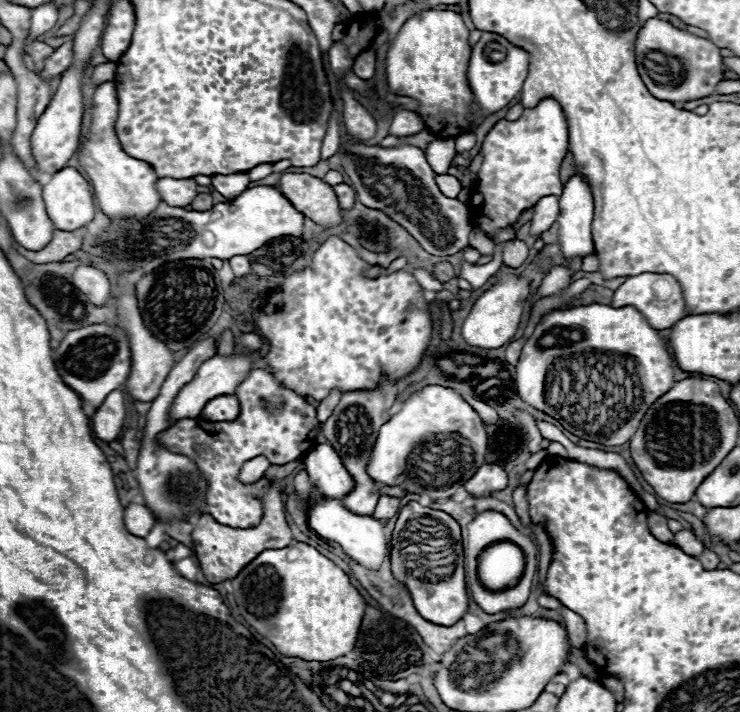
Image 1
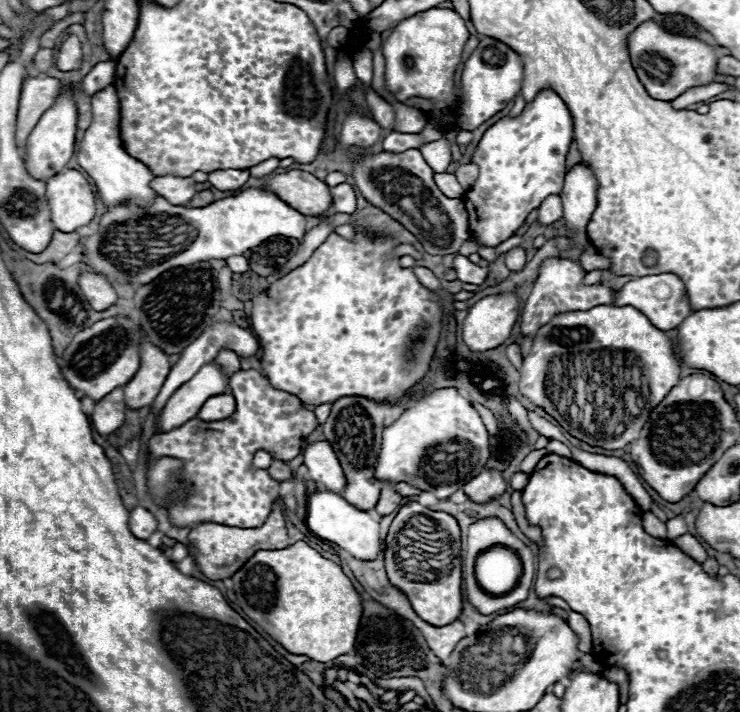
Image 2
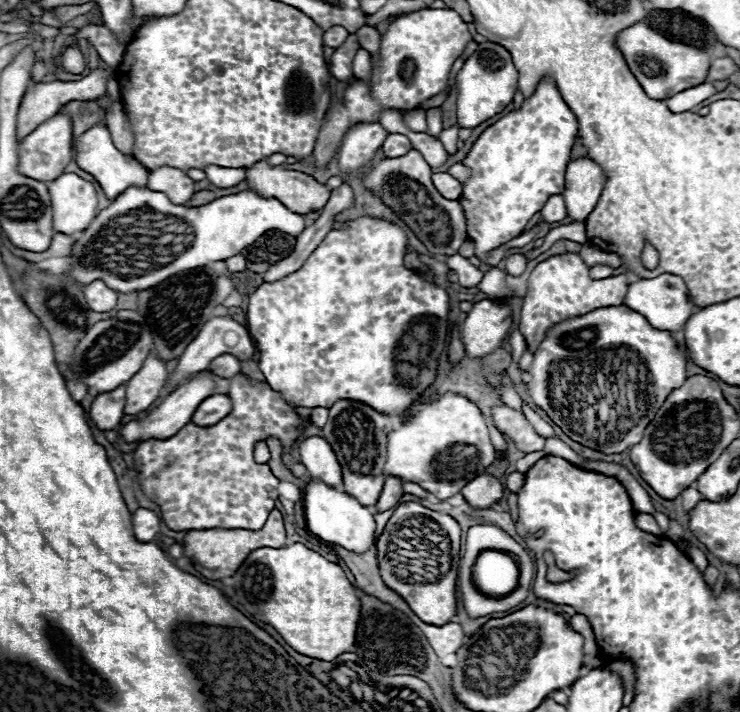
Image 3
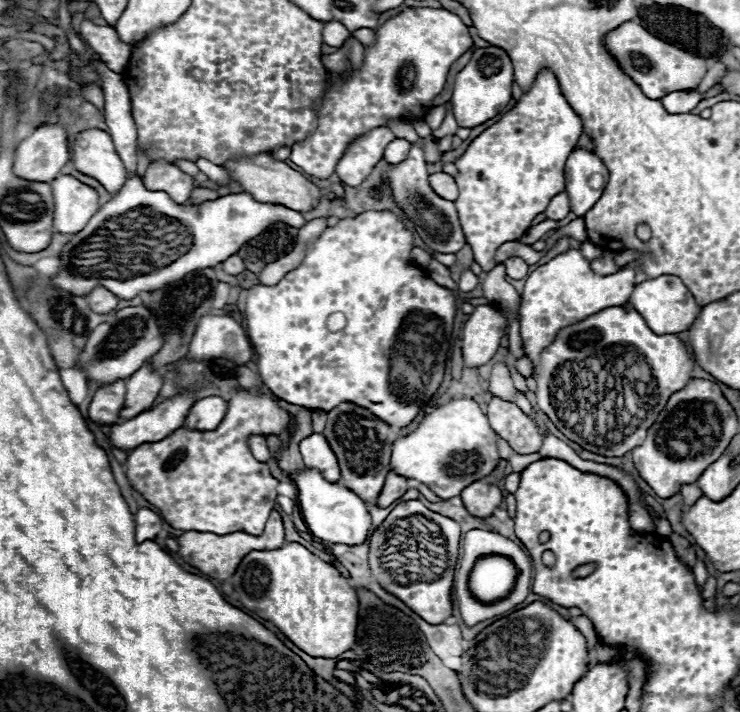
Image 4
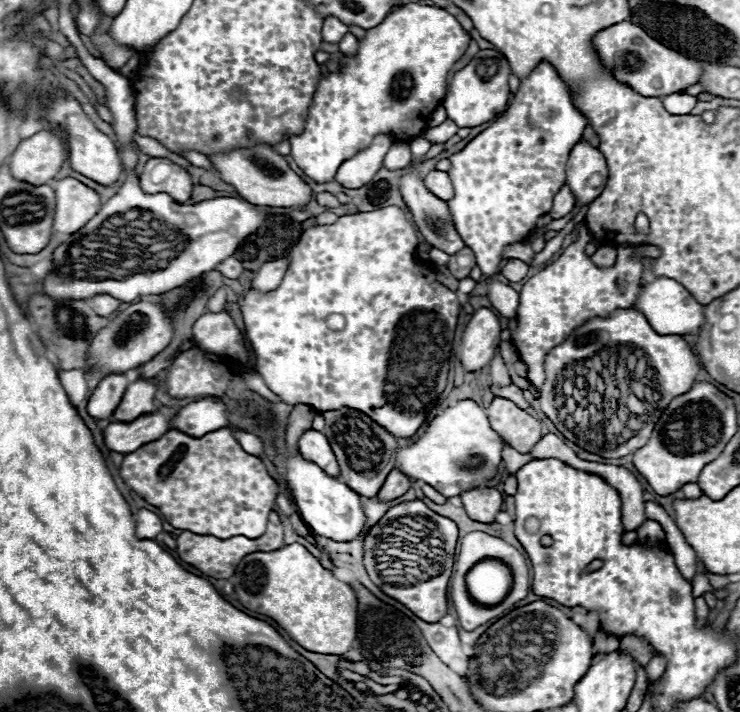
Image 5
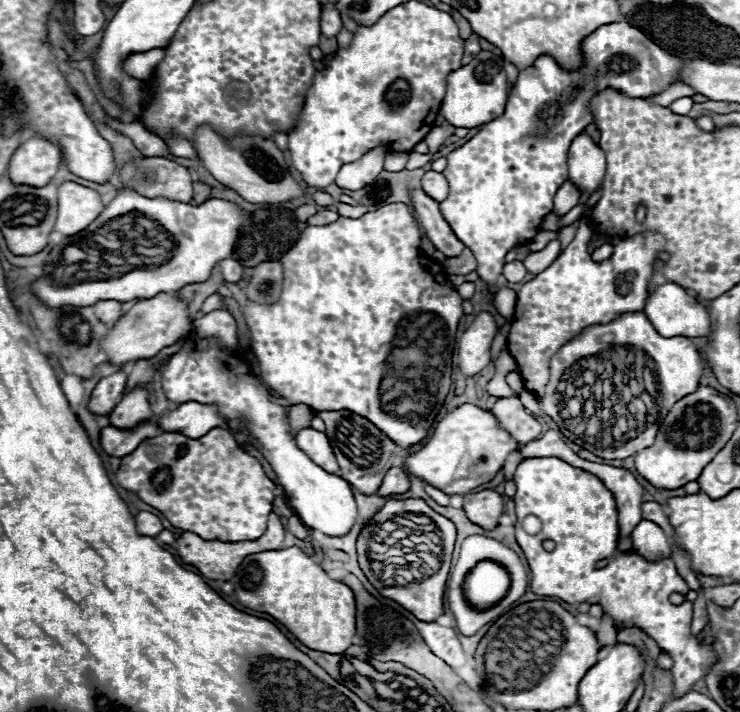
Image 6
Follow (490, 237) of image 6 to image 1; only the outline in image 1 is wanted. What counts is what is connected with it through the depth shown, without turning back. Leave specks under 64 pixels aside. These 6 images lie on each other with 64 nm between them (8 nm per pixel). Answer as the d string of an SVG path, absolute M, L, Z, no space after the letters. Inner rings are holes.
M652 18L648 20L634 42L636 66L640 78L644 80L650 94L658 100L668 102L688 102L696 98L710 96L716 84L722 80L722 56L720 56L720 78L718 78L718 54L720 48L710 40L698 38L684 30L674 28L672 24ZM544 98L534 108L526 108L524 114L514 122L498 120L494 128L486 134L482 148L480 148L482 168L478 172L474 192L468 200L472 224L478 230L482 230L490 240L494 240L500 230L512 228L520 220L524 210L534 208L540 198L552 196L552 194L560 196L562 194L560 166L562 166L566 152L568 152L568 122L566 122L562 106L554 98ZM438 174L436 184L442 190L442 194L448 196L448 198L456 198L460 194L460 190L462 190L460 180L456 176L452 176L452 174Z

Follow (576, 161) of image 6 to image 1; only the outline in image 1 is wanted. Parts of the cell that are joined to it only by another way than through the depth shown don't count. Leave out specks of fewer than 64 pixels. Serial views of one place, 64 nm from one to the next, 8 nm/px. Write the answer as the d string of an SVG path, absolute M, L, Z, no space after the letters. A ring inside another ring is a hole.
M582 174L570 176L568 182L564 184L564 192L560 194L560 216L558 216L558 224L560 224L558 242L560 242L562 254L566 258L574 258L574 256L584 258L594 252L594 242L592 242L592 234L590 234L592 214L594 214L594 198L592 198L588 180Z

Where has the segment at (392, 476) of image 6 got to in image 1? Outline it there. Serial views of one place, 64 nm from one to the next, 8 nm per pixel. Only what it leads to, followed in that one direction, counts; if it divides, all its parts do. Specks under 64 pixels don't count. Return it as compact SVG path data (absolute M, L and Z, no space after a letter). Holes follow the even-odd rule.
M380 496L378 506L376 506L376 510L374 510L374 518L378 518L378 520L388 520L388 518L392 518L398 510L400 510L400 498Z

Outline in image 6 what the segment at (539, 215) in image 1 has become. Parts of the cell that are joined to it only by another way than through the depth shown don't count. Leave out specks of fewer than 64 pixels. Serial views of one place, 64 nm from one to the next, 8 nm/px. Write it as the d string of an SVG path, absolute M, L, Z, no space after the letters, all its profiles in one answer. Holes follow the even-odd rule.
M566 180L560 188L558 188L558 192L556 192L556 196L554 196L554 214L558 214L558 216L564 216L566 212L570 212L576 204L580 202L580 190L570 182L570 180Z

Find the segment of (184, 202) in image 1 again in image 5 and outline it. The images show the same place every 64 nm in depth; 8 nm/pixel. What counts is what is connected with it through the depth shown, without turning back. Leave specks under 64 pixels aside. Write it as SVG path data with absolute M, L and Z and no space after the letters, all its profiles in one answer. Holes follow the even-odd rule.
M150 158L138 174L138 180L144 192L166 192L180 204L188 202L192 194L190 174L166 158Z

